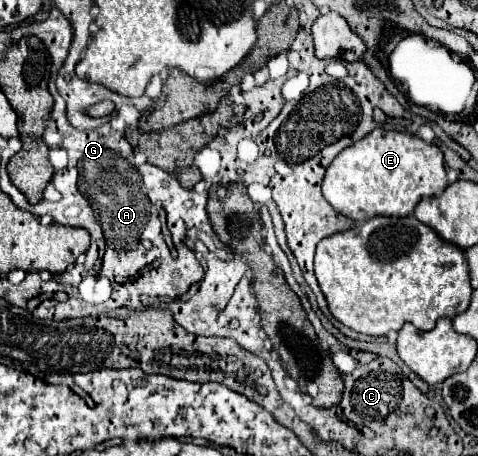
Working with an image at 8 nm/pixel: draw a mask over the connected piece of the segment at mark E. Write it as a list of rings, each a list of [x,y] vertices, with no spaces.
[[[378,128],[332,160],[322,182],[322,194],[340,214],[364,222],[378,214],[406,216],[424,196],[440,194],[446,186],[444,160],[438,146],[426,144],[408,132]]]

